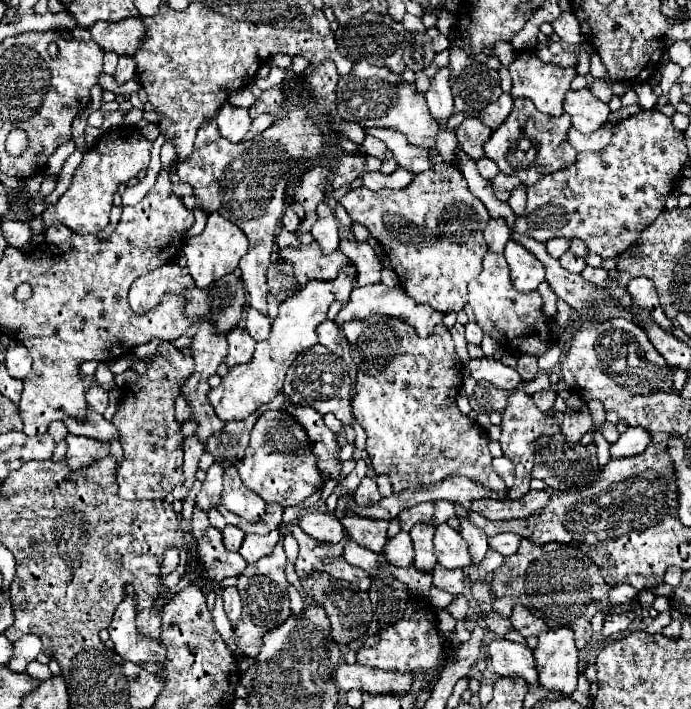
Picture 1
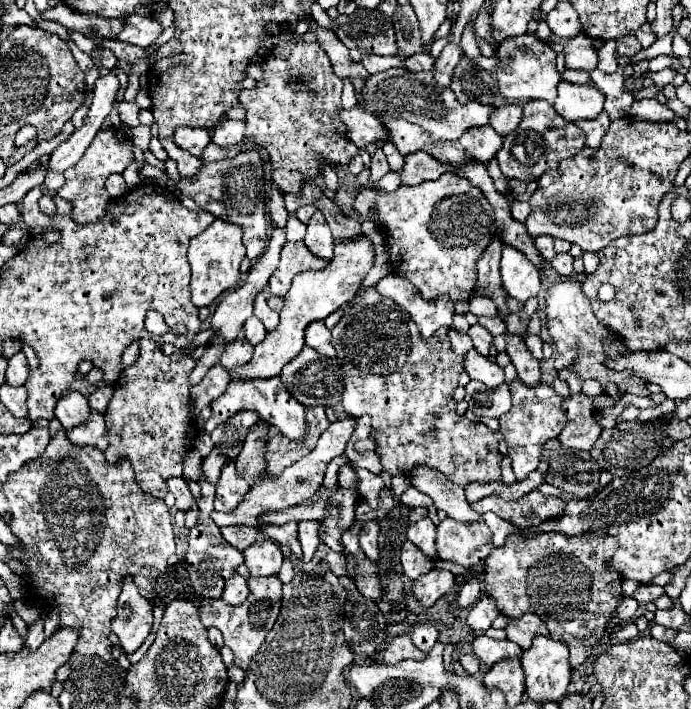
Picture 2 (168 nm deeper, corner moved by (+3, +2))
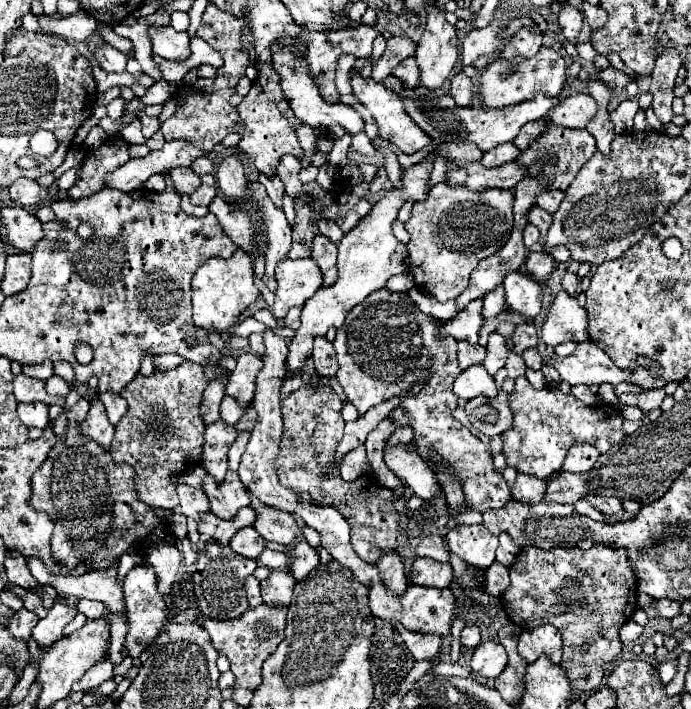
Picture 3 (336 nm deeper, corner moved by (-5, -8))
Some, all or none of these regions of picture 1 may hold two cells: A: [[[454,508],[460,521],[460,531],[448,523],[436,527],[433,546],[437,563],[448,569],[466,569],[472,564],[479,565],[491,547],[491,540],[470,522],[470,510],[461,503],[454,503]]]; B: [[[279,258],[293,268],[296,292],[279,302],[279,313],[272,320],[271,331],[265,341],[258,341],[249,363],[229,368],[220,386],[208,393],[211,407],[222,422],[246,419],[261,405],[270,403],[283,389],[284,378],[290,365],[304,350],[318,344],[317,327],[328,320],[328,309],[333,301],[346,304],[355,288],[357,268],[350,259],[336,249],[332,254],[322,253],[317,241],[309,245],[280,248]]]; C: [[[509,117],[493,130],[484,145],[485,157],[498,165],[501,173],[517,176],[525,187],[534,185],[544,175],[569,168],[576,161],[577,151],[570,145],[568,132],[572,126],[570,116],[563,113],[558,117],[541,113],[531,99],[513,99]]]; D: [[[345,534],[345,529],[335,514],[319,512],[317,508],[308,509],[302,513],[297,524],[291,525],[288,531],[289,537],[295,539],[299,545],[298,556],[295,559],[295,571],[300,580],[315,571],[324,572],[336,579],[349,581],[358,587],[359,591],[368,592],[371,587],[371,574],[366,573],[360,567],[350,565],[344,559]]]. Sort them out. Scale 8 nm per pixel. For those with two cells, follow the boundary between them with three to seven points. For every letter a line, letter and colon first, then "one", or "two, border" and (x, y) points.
A: two, border (459, 531), (467, 543), (473, 563)
B: two, border (350, 264), (347, 263), (343, 266), (334, 278), (329, 280), (311, 278), (296, 291)
C: one
D: two, border (297, 523), (310, 537), (320, 542), (334, 543), (344, 539)

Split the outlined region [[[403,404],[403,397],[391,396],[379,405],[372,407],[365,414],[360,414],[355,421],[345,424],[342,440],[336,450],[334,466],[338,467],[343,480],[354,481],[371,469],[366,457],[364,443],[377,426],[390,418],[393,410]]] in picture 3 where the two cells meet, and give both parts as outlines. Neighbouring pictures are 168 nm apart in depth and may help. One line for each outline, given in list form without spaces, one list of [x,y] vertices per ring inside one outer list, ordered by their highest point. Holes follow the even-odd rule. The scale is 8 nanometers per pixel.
[[[391,396],[386,401],[382,401],[379,405],[366,411],[365,414],[361,413],[357,420],[346,423],[342,440],[339,442],[336,450],[334,466],[339,466],[343,454],[356,449],[356,447],[360,447],[360,445],[364,445],[371,431],[382,424],[384,420],[390,418],[390,413],[393,410],[398,410],[402,404],[403,397]]]
[[[360,445],[360,447],[343,454],[337,467],[342,479],[347,481],[354,481],[354,479],[358,479],[361,475],[368,473],[371,468],[366,457],[364,445]]]

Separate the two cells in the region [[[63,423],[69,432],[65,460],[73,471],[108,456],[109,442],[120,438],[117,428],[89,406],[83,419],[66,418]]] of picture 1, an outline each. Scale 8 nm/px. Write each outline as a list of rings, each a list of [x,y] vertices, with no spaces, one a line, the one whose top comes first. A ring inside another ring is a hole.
[[[89,406],[83,419],[66,418],[63,423],[69,434],[90,437],[98,442],[110,442],[113,438],[120,438],[117,428]]]
[[[68,434],[65,443],[67,444],[65,460],[73,471],[81,470],[83,466],[97,459],[103,459],[111,451],[111,443],[98,442],[90,437]]]

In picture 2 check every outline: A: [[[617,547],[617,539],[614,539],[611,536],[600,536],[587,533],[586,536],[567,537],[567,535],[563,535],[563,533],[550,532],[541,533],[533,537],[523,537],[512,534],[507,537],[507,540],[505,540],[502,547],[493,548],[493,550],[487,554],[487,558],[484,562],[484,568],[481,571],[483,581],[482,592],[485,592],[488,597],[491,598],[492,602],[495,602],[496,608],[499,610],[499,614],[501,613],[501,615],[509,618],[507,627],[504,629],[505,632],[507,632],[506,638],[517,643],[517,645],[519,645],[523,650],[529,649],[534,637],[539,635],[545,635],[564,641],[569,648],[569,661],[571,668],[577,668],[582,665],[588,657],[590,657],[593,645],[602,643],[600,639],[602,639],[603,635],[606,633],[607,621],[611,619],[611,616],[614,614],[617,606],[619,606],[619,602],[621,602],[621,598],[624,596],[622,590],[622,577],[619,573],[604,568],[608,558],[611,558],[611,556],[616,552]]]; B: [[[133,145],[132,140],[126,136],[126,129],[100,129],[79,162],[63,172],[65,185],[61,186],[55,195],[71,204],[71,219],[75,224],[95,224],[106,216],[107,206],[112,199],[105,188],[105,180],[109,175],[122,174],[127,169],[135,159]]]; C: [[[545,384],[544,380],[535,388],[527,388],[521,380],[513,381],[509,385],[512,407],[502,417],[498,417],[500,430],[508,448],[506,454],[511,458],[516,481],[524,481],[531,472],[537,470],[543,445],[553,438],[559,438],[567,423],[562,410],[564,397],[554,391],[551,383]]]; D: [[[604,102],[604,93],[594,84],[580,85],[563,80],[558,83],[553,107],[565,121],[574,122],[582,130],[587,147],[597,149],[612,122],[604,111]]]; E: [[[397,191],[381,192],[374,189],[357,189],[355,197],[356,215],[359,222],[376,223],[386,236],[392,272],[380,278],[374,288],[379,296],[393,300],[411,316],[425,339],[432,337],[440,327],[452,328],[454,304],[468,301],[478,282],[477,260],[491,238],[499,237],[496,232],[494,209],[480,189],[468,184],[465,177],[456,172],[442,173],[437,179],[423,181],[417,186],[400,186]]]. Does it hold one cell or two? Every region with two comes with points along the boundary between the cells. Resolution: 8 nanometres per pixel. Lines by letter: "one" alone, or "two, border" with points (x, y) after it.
A: two, border (509, 619), (519, 616), (525, 611), (533, 612), (548, 630), (548, 635)
B: one
C: one
D: two, border (603, 109), (593, 119), (577, 119), (573, 121)
E: two, border (393, 271), (403, 276), (423, 299), (430, 300), (445, 296), (453, 304)

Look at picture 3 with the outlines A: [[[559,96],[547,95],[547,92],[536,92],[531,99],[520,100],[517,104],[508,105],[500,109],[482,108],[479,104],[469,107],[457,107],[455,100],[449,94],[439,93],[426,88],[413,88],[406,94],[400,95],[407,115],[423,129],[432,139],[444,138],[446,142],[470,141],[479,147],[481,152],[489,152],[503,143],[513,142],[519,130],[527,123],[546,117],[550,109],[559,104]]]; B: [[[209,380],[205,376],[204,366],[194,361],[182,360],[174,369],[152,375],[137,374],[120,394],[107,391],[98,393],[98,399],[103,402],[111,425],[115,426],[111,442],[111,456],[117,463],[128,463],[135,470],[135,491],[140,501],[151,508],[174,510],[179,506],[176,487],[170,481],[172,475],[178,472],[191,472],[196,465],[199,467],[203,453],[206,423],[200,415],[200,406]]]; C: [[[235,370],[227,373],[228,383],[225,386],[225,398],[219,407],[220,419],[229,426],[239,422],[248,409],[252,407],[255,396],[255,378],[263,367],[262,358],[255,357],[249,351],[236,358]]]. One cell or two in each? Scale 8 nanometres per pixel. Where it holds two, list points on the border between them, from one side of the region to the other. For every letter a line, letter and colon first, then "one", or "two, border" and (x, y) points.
A: one
B: two, border (119, 394), (126, 400), (127, 410), (118, 421), (117, 426)
C: two, border (225, 396), (231, 396), (240, 407), (247, 409)

